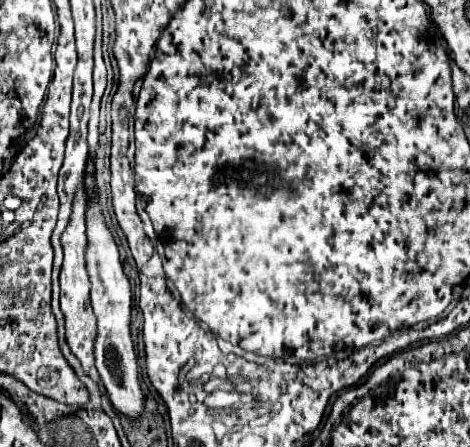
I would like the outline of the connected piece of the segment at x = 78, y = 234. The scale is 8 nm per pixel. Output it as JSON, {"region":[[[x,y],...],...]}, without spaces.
{"region":[[[78,189],[78,199],[74,199],[74,217],[70,217],[70,225],[62,233],[62,247],[64,247],[64,263],[60,271],[60,307],[66,319],[66,343],[70,351],[82,363],[86,375],[90,375],[96,383],[98,377],[94,375],[94,311],[90,307],[90,283],[86,275],[84,263],[84,247],[86,247],[86,225],[84,225],[84,211],[86,211],[86,193]]]}

